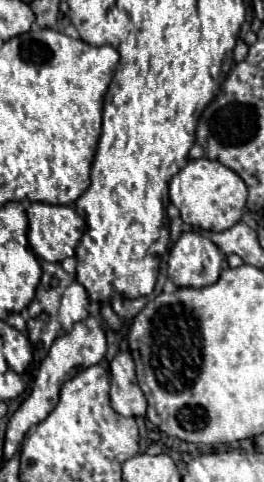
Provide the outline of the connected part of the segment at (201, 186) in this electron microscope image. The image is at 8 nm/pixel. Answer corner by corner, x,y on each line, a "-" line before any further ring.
207,157
189,161
171,179
171,203
181,211
181,219
205,231
227,231
233,223
239,223
247,209
247,187
245,181
229,167

